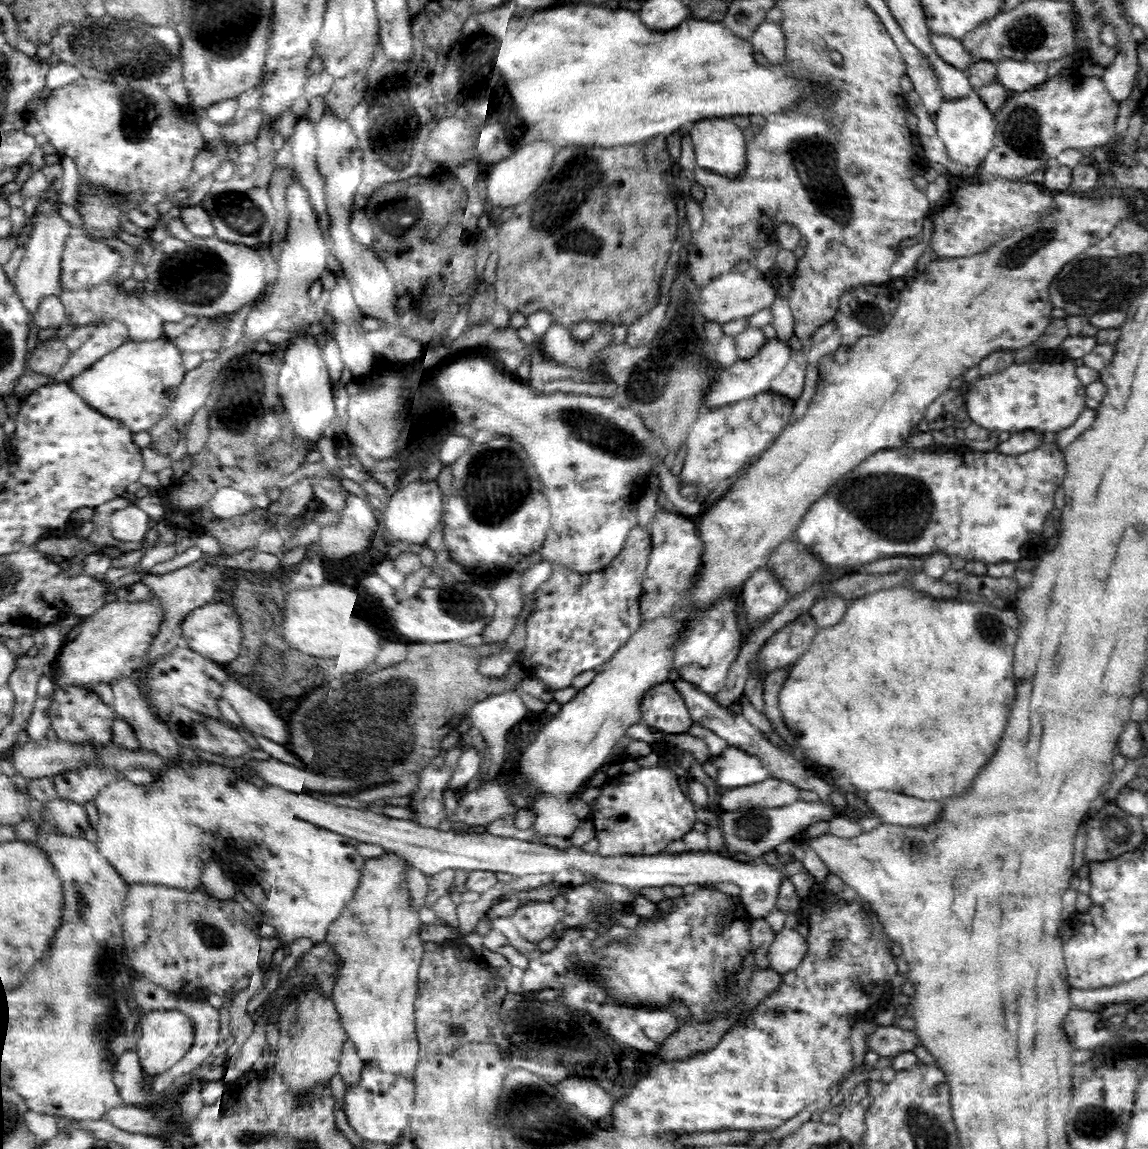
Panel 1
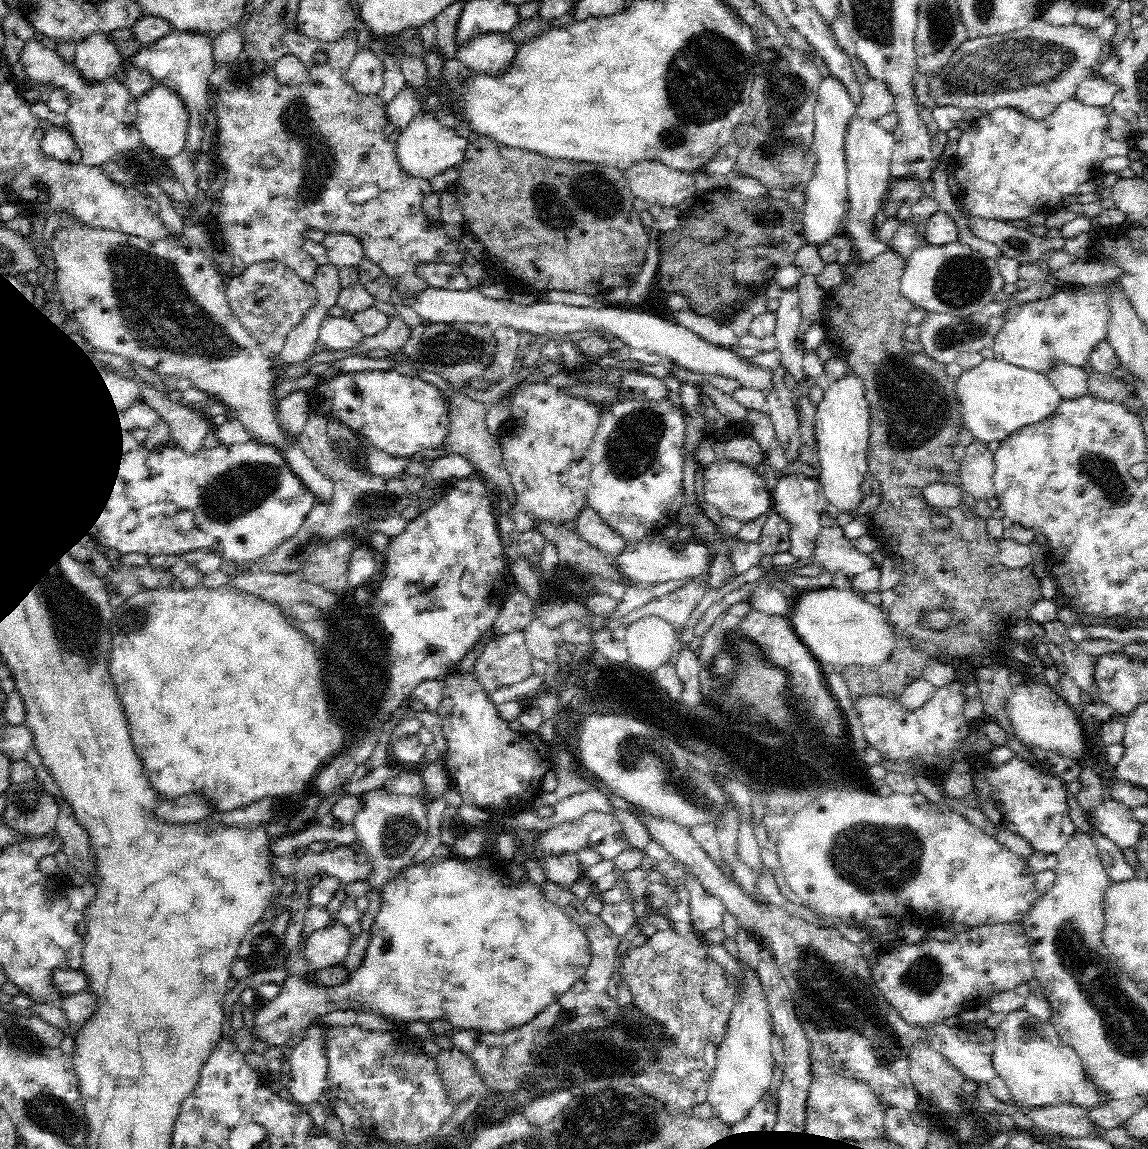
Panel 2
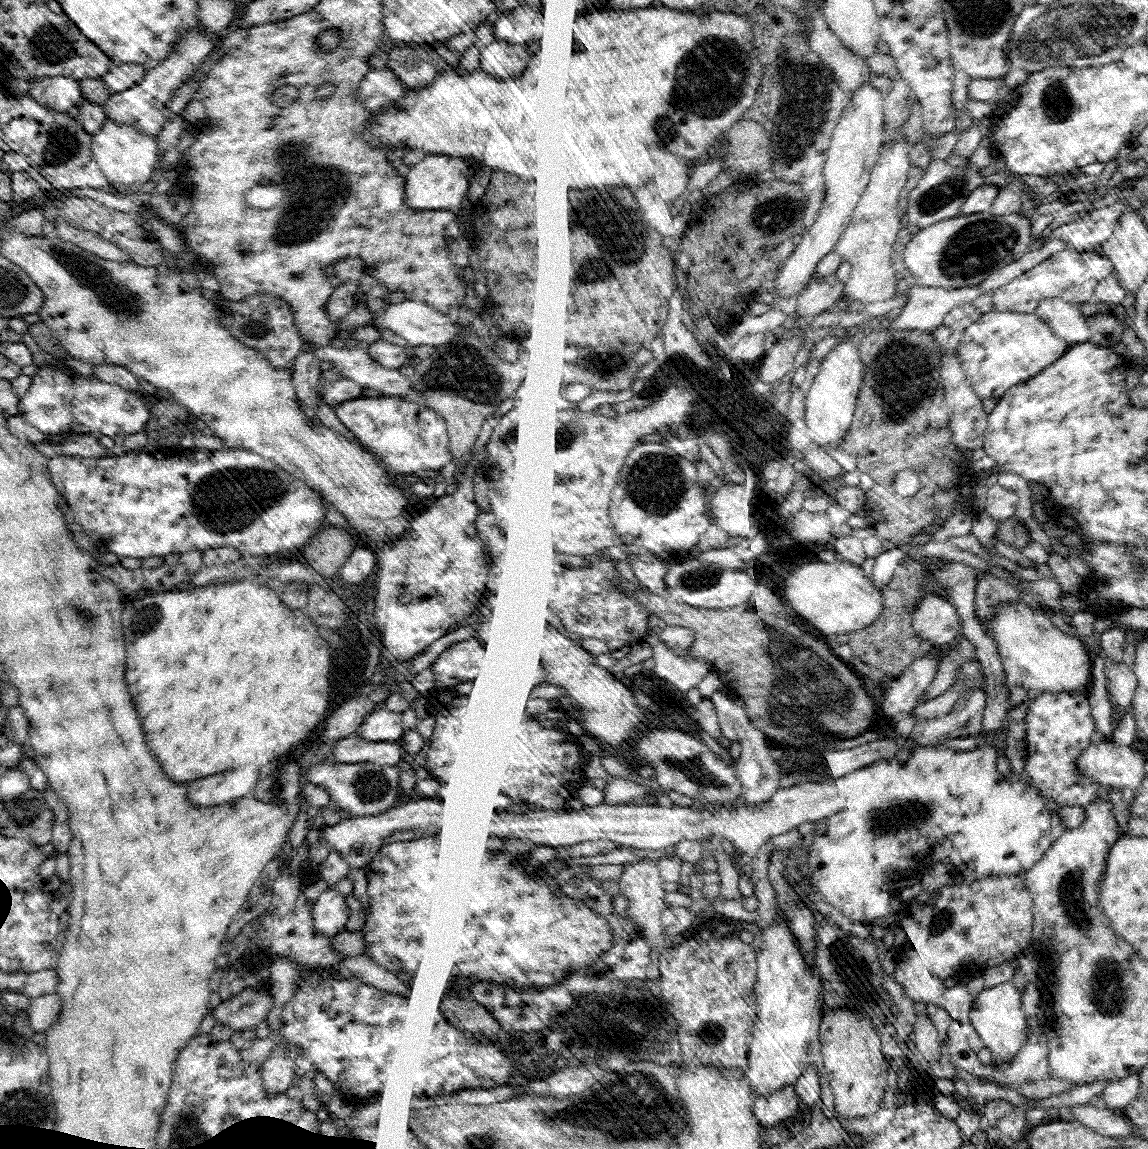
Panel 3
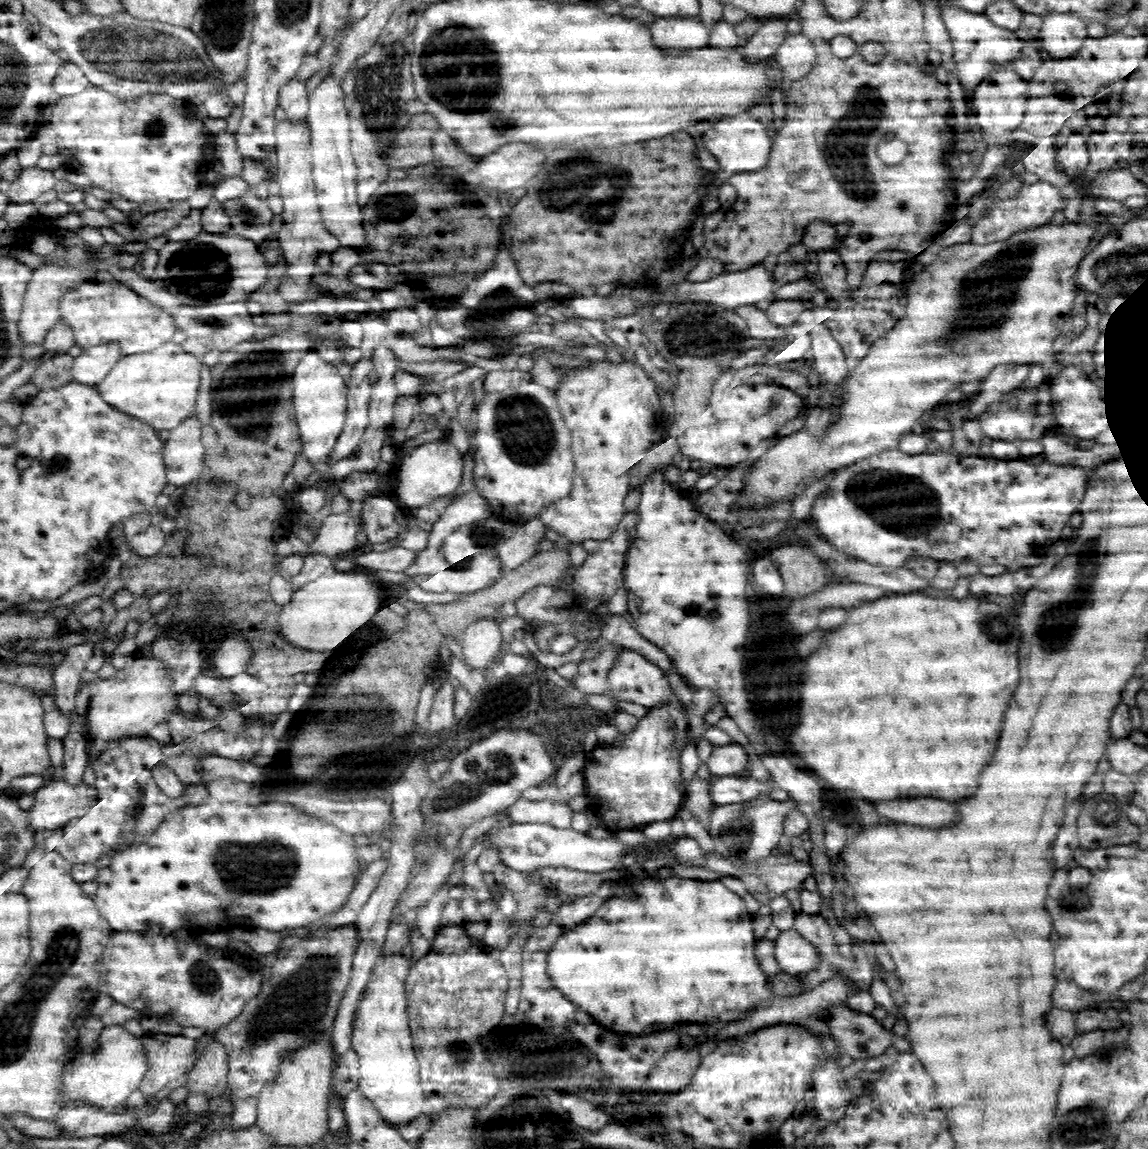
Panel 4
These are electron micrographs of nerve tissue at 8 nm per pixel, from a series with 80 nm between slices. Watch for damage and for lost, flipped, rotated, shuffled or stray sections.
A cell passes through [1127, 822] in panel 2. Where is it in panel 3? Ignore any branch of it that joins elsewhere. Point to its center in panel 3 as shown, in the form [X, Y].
[1119, 767]

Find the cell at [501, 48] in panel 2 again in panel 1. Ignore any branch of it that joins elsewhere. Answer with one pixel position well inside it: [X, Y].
[662, 12]

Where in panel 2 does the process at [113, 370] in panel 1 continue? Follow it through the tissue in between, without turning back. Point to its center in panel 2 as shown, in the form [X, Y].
[997, 399]

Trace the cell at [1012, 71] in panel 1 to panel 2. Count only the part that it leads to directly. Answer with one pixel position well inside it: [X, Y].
[97, 58]

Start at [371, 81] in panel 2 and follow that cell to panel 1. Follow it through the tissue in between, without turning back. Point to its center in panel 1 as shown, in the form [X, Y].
[768, 40]

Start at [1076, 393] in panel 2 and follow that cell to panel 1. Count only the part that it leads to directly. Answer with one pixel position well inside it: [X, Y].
[109, 336]

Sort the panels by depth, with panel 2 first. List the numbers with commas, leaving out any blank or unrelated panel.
2, 4, 3, 1

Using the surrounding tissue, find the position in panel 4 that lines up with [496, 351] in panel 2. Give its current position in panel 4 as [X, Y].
[666, 340]

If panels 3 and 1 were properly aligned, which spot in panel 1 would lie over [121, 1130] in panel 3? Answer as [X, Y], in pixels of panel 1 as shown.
[997, 1147]

